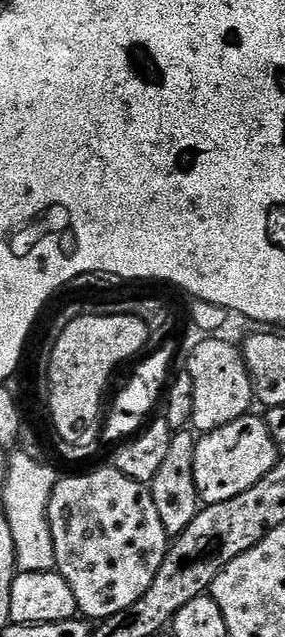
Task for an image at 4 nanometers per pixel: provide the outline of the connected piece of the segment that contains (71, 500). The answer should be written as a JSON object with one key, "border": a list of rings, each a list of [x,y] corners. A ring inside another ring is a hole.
{"border":[[[111,468],[76,474],[73,478],[61,477],[50,496],[48,523],[54,536],[56,570],[70,584],[77,611],[88,620],[103,620],[130,608],[154,584],[154,576],[168,555],[170,536],[162,528],[151,489]]]}

